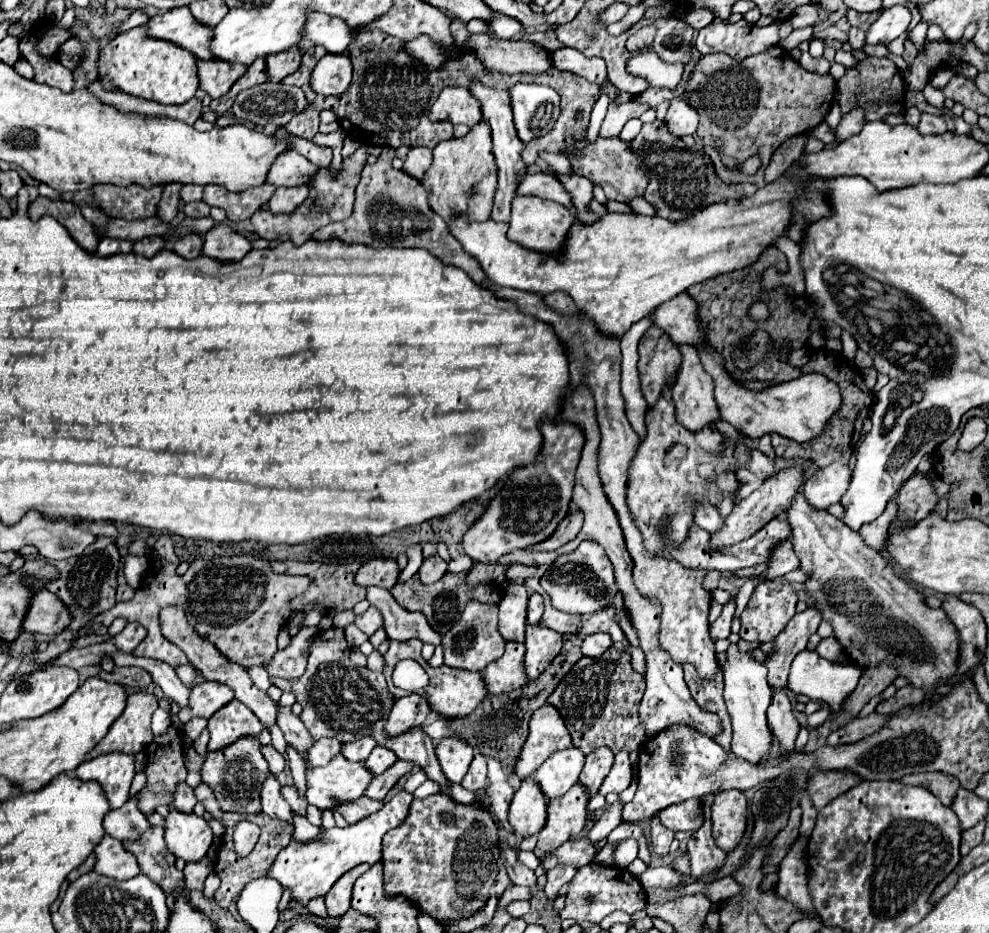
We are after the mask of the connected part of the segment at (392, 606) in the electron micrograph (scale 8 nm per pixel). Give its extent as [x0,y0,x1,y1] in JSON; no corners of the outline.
[367,588,441,644]

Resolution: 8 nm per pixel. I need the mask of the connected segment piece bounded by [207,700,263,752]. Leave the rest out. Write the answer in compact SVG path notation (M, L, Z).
M233 700L209 718L211 740L207 750L215 752L221 748L227 748L239 738L259 736L261 730L263 730L263 724L253 716L253 712L249 712L245 704L241 704L239 700Z

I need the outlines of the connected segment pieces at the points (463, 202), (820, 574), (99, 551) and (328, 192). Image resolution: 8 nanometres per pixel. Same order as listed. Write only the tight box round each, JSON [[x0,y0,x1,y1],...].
[[421,120,497,222],[787,490,957,694],[43,536,121,632],[251,146,367,246]]

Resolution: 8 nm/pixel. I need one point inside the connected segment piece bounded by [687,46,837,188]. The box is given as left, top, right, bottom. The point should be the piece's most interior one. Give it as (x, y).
(753, 107)

